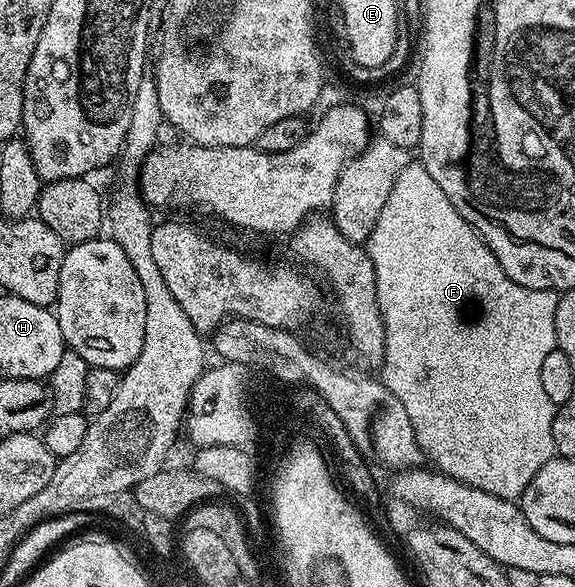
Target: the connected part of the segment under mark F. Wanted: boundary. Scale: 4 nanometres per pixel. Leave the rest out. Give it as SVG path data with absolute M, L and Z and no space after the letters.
M412 161L404 169L400 169L400 177L396 177L396 185L392 185L392 193L388 193L388 201L384 201L384 209L376 221L376 229L372 229L370 238L364 244L372 261L372 269L376 277L376 301L382 314L384 327L384 353L380 364L382 384L404 405L406 420L416 433L416 441L420 445L423 456L430 459L435 468L443 475L451 475L461 483L472 485L476 489L484 489L484 493L492 493L501 499L517 500L524 489L540 473L540 465L555 458L556 448L552 437L552 421L556 414L556 404L548 401L544 388L540 386L540 365L544 365L544 357L556 349L556 305L558 295L552 291L537 291L524 285L516 285L504 269L500 269L500 261L488 249L488 245L478 234L476 228L468 225L460 213L456 213L456 205L448 201L444 189L432 181L428 169L420 161Z

